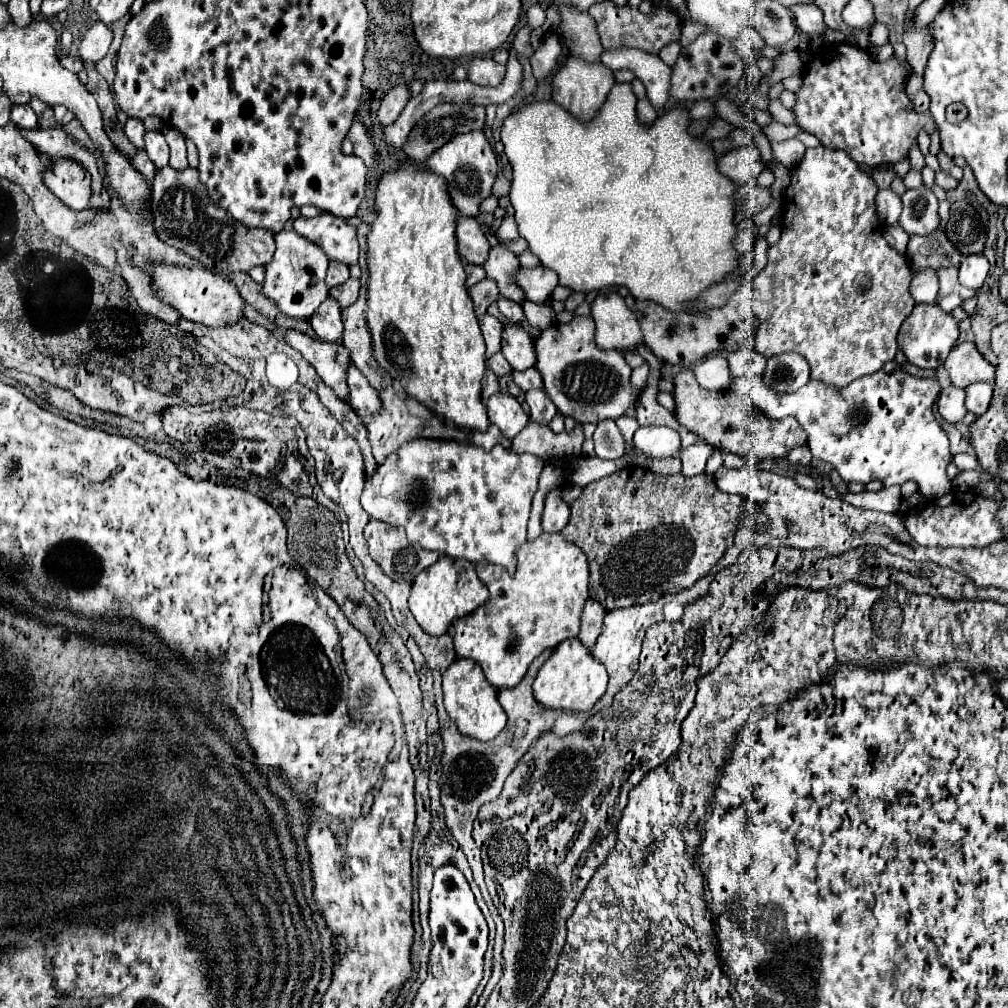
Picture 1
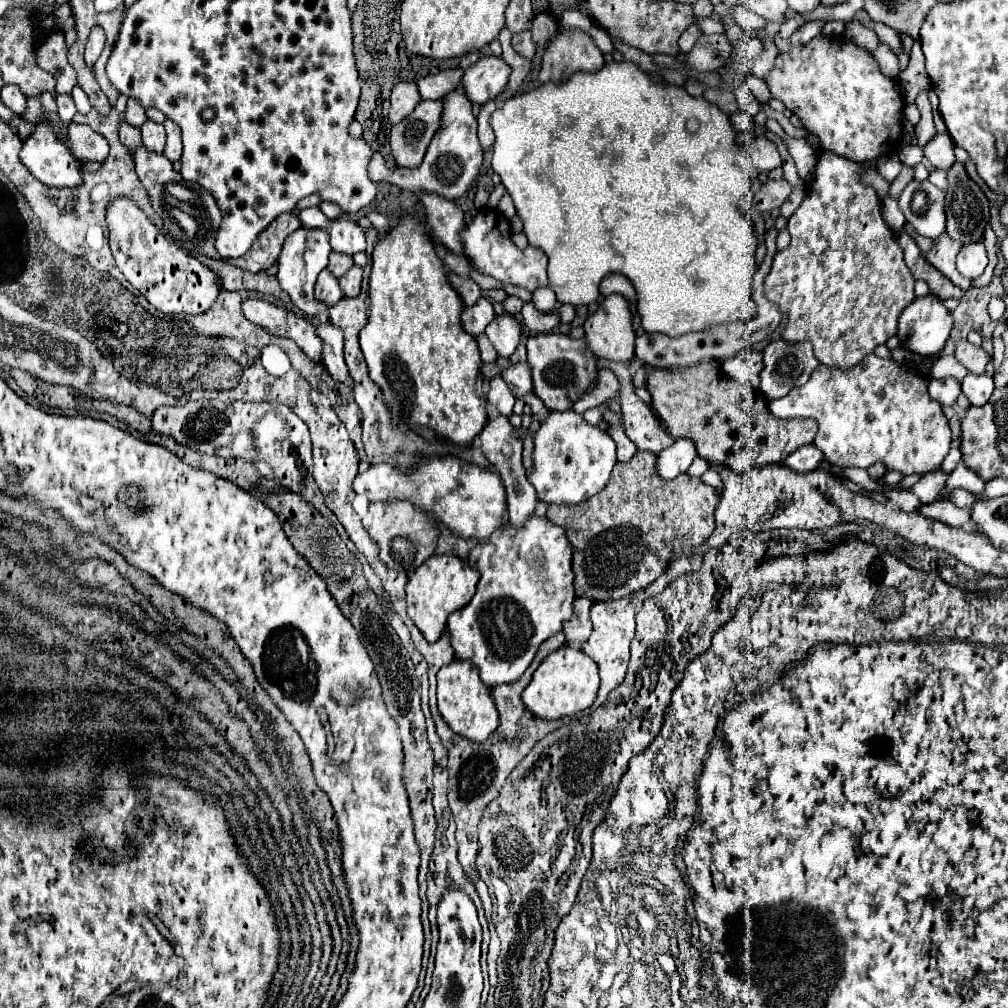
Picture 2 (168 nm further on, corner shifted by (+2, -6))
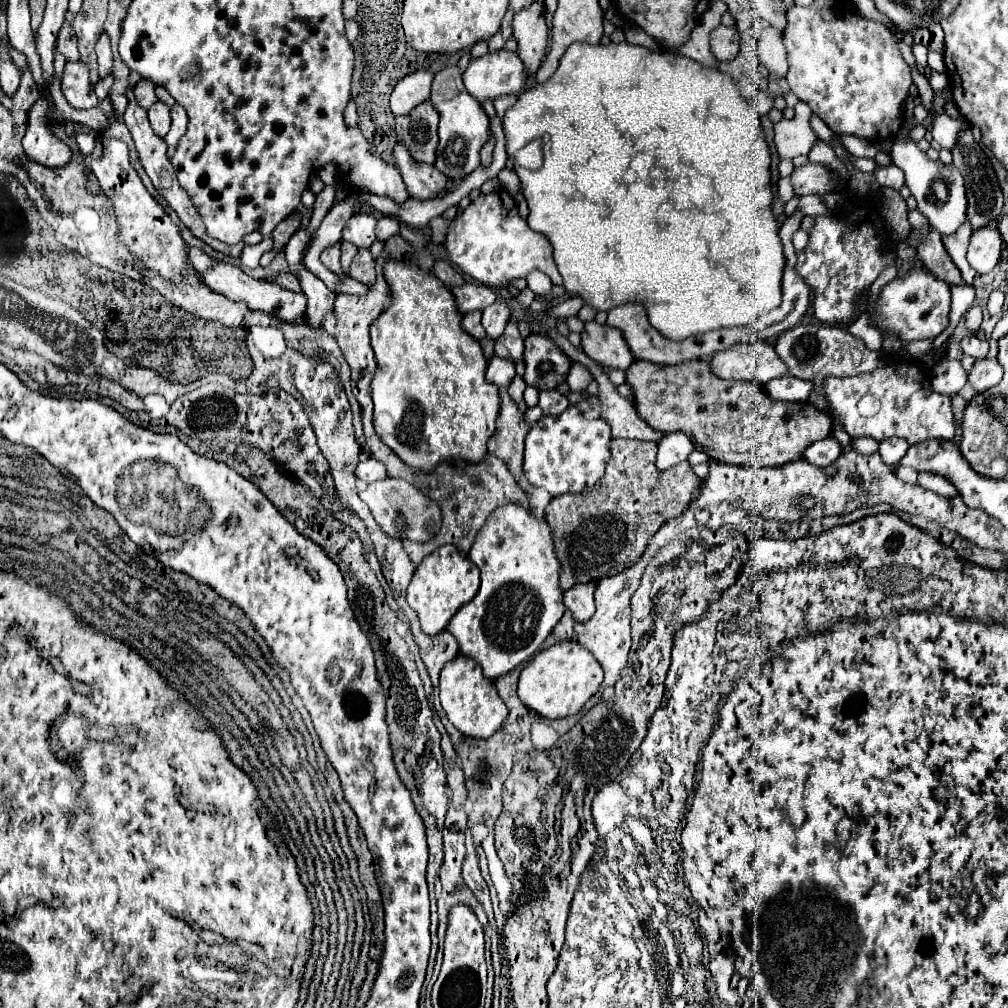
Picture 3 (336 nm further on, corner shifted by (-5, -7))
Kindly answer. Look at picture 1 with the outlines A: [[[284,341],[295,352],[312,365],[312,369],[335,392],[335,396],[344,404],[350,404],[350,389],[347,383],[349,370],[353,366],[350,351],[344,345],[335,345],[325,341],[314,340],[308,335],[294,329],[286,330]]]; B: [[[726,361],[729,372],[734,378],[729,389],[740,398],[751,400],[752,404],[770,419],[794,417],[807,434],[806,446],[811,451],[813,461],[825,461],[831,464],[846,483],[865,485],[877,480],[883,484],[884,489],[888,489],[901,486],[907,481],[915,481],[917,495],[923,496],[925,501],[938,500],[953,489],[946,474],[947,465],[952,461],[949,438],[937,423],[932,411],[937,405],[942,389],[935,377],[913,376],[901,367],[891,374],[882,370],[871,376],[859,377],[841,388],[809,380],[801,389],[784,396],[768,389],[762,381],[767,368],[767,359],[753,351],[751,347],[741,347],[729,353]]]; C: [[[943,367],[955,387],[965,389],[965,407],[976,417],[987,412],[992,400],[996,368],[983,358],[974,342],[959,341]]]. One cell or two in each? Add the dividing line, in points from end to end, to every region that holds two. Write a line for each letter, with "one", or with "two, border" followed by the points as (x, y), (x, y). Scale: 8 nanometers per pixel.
A: one
B: two, border (761, 376), (737, 377), (734, 379)
C: two, border (992, 384), (988, 382), (975, 382), (965, 389)

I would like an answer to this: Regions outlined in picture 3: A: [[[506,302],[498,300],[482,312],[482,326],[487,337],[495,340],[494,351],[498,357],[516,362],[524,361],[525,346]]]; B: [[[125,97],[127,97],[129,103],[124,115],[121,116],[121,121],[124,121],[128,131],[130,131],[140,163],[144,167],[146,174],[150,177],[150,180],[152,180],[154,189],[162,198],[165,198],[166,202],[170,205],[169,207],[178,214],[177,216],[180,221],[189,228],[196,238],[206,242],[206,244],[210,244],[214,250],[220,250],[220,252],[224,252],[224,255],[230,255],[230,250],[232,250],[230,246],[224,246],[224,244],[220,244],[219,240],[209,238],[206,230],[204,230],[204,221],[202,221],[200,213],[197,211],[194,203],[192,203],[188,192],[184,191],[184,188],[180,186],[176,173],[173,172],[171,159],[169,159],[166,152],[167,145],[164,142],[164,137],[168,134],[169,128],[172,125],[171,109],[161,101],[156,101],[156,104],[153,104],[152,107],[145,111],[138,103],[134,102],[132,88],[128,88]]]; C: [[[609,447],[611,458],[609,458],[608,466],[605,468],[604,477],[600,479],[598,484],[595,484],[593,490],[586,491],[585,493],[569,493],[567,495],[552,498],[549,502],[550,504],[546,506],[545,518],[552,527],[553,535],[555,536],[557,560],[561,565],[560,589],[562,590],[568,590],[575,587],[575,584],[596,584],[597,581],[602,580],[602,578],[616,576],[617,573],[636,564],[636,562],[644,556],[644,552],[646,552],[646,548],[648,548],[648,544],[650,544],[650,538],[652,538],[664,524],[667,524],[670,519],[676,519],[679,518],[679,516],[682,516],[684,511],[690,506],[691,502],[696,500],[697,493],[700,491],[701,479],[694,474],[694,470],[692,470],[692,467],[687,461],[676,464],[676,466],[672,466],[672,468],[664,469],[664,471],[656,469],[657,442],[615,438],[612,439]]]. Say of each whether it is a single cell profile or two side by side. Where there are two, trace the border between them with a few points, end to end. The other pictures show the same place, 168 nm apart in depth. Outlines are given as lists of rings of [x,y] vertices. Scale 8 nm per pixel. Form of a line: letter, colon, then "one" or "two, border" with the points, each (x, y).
A: two, border (511, 317), (505, 325), (503, 333), (495, 341)
B: two, border (147, 111), (146, 114), (152, 130), (163, 139)
C: one

